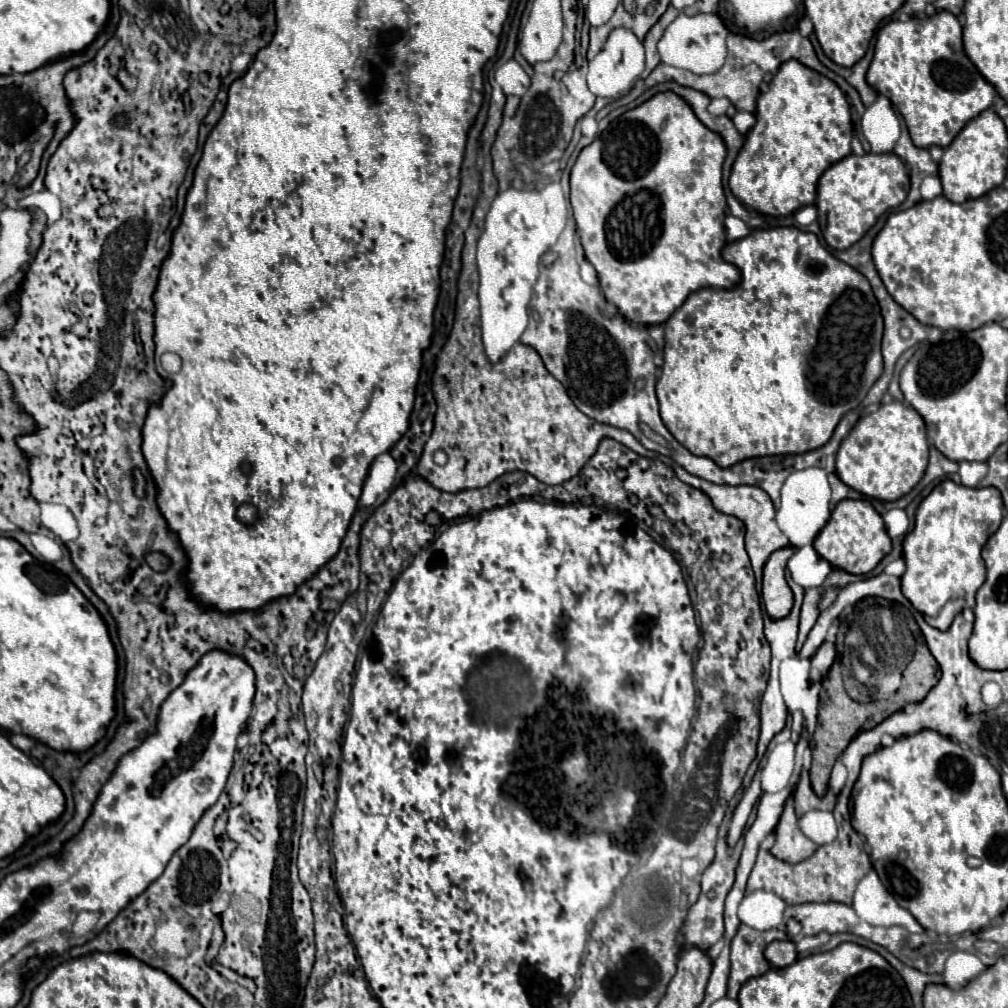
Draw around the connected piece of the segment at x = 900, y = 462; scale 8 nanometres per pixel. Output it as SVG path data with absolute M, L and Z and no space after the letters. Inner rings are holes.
M903 402L881 404L879 410L865 414L849 436L841 442L835 462L835 474L853 490L879 498L897 500L911 492L923 478L929 460L927 428L923 418Z

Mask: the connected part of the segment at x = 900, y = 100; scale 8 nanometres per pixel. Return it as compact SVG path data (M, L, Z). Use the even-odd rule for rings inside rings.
M939 10L927 18L909 18L905 22L893 20L883 26L877 34L875 56L867 72L867 82L879 94L885 94L901 112L907 122L913 144L919 148L949 146L969 120L973 120L977 114L981 114L993 104L997 94L995 86L987 82L987 78L973 66L973 62L965 54L961 40L961 22L947 10Z

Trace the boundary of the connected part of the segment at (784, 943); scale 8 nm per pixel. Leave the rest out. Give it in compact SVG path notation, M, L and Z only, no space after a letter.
M775 940L767 946L765 950L765 958L775 966L775 968L781 968L781 966L789 966L797 960L797 950L795 950L795 944L791 940Z

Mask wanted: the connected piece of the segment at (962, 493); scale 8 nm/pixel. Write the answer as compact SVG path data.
M943 480L933 488L933 492L919 504L915 516L915 528L903 540L903 558L907 570L901 578L905 598L923 612L923 618L929 626L937 630L947 630L953 618L963 610L975 606L975 594L985 582L985 562L981 558L981 548L989 536L999 528L1003 520L1003 498L1001 492L993 486L989 488L967 488L955 484L953 480Z

